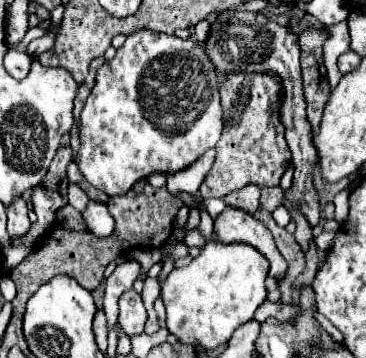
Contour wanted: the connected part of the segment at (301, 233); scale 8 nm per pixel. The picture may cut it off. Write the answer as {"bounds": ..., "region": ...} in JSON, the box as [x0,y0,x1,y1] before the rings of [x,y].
{"bounds":[290,209,312,251],"region":[[[290,209],[290,215],[292,215],[292,219],[294,219],[296,225],[298,225],[294,237],[296,237],[296,241],[300,243],[302,251],[306,251],[306,249],[308,249],[308,243],[310,243],[310,239],[312,239],[312,227],[310,227],[308,219],[302,215],[302,211],[298,211],[298,209]]]}

